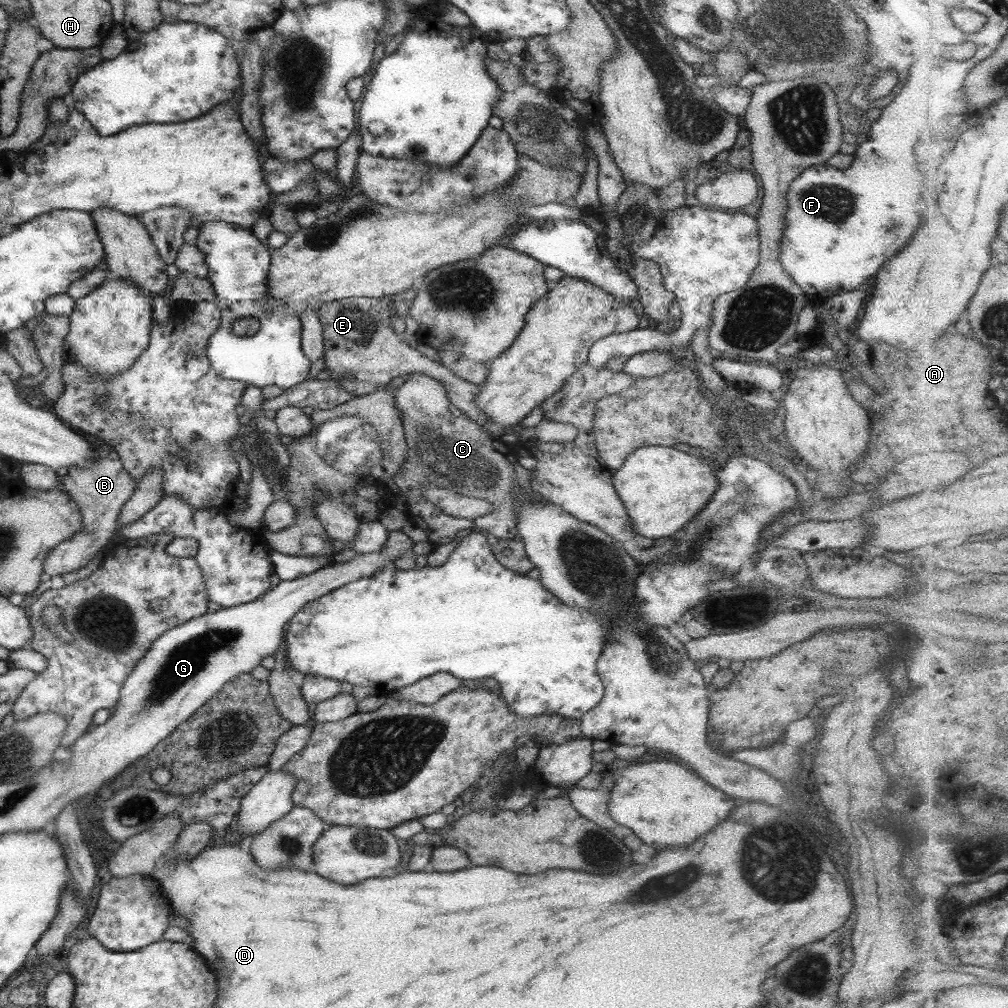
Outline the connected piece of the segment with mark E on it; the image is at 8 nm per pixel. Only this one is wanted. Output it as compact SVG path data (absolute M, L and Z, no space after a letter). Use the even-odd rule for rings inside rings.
M391 295L379 298L349 297L327 301L319 304L316 313L322 327L324 347L322 356L325 358L324 369L329 371L328 378L338 383L350 396L357 397L383 389L395 376L419 373L436 380L445 390L449 403L463 412L469 420L477 423L480 427L487 425L487 418L474 404L476 395L480 393L479 385L474 385L461 380L461 378L457 378L457 376L447 368L444 368L440 363L435 363L426 358L423 354L420 354L418 349L412 349L402 341L400 336L394 334L390 325L390 316L394 313ZM345 374L353 375L354 379L347 380Z

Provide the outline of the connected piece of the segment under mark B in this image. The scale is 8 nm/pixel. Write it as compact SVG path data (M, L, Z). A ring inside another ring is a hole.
M103 442L101 445L93 446L93 453L97 455L96 464L93 467L89 469L70 467L62 472L61 488L77 504L83 520L83 529L71 538L63 540L47 553L43 563L43 572L49 576L73 572L85 566L103 546L109 545L117 529L119 510L133 494L135 484L129 474L123 470L120 458L111 444Z

